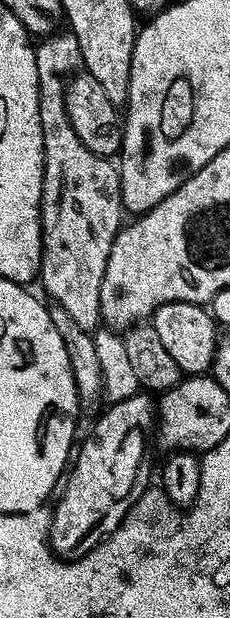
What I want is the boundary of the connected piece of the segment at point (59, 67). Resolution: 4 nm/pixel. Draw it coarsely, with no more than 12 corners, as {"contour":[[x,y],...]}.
{"contour":[[72,32],[35,46],[39,283],[102,325],[121,175],[67,116]]}

